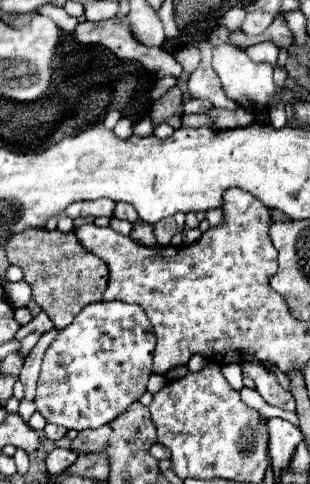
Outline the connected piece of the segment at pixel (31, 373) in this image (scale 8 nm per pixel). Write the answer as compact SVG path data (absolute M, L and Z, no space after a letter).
M57 328L45 332L45 334L39 338L39 342L35 344L35 348L29 352L29 356L27 356L25 364L23 364L23 372L21 372L19 380L23 382L23 386L25 386L25 398L29 398L29 400L33 400L33 396L35 396L35 382L37 382L37 376L39 376L39 366L41 366L43 352L45 352L47 346L55 340L57 332L59 332Z

